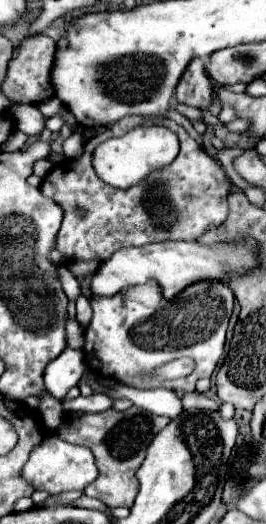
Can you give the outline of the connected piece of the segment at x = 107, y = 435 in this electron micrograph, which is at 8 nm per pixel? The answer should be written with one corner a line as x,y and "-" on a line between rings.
131,406
125,412
117,412
111,408
105,412
79,412
79,414
71,412
69,416
65,414
55,434
69,444
87,446
95,456
99,476
83,490
83,494
103,500
109,508
117,508
117,506
131,508
139,490
135,472
145,458
147,446
151,444
155,434
163,430
167,424
169,424
167,416
157,416
143,408

